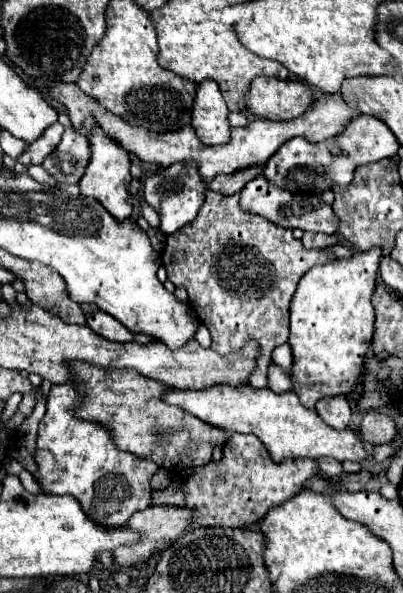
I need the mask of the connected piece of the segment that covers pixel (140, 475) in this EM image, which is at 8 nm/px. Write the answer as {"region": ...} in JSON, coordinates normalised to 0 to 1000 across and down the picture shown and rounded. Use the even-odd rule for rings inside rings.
{"region":[[[129,649],[114,676],[114,700],[94,720],[94,794],[84,804],[114,831],[189,838],[228,879],[293,889],[308,885],[328,865],[372,852],[372,804],[397,788],[377,777],[352,777],[333,764],[298,761],[258,717],[189,703],[189,690],[199,690],[203,680],[208,669],[179,649]]]}

